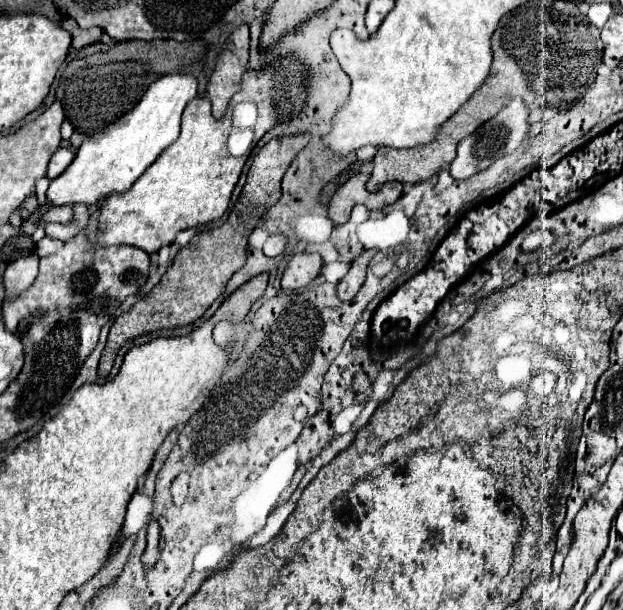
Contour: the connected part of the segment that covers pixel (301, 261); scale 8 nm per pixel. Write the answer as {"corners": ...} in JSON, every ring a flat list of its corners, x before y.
{"corners":[[296,253,292,255,284,275,282,289,300,289,312,283,322,269,322,257,318,253]]}

